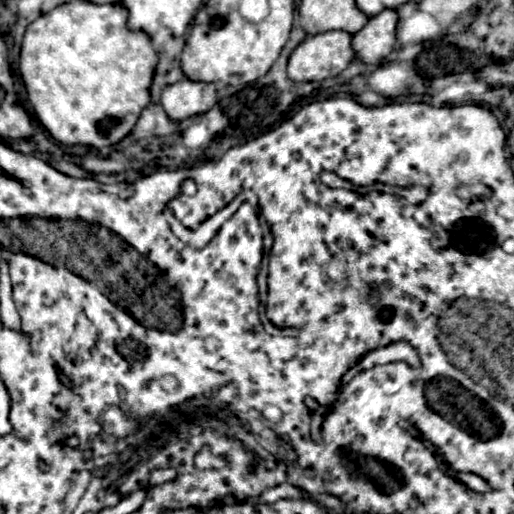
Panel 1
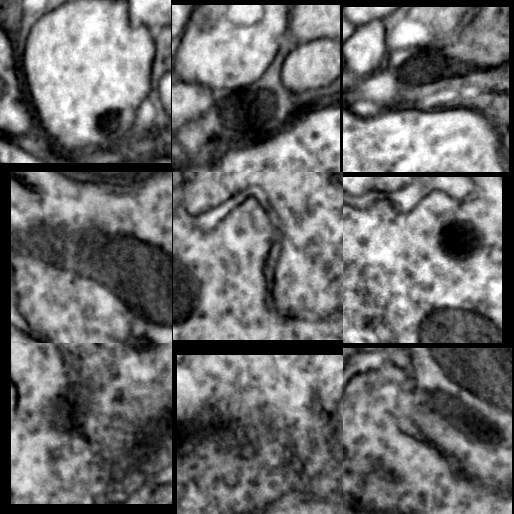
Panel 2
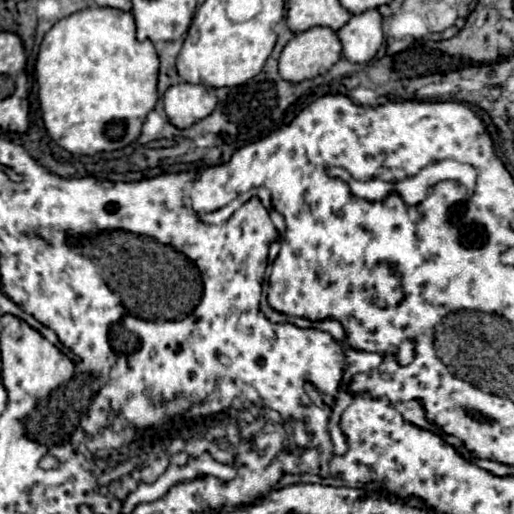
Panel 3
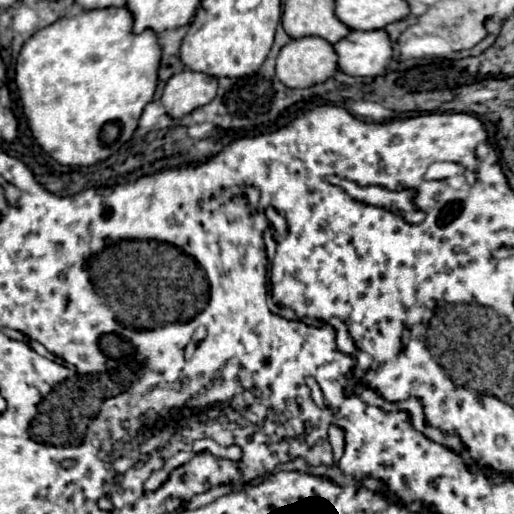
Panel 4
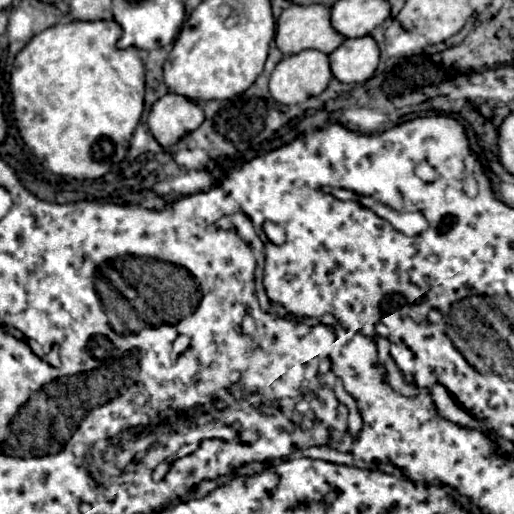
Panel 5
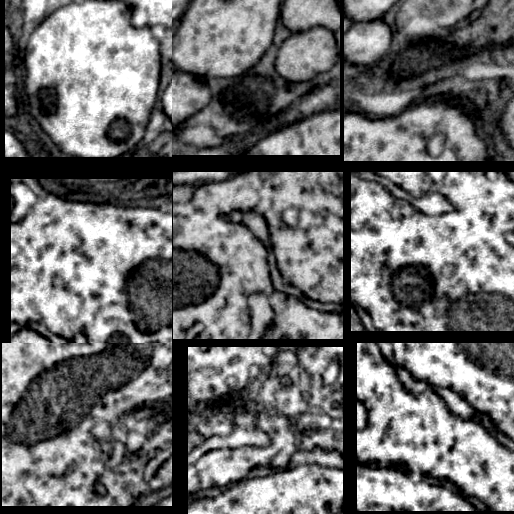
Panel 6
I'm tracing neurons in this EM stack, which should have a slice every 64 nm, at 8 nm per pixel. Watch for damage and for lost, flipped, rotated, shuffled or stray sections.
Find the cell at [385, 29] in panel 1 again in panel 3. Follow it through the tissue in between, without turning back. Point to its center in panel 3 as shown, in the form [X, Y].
[361, 39]

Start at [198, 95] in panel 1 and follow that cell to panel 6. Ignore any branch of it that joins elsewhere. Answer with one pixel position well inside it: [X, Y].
[184, 94]

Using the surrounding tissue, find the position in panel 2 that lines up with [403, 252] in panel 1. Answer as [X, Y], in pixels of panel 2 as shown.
[392, 259]

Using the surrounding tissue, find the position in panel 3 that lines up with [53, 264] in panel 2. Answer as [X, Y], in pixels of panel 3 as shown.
[42, 252]

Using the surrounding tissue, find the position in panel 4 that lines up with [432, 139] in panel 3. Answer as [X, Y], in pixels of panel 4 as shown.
[438, 146]

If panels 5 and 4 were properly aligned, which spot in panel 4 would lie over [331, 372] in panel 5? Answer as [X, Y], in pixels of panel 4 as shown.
[316, 383]

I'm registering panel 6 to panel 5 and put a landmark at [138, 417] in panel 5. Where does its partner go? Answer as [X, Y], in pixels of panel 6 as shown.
[151, 400]

